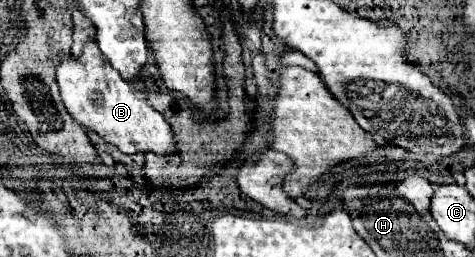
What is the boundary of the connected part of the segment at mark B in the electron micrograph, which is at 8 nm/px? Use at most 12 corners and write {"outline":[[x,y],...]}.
{"outline":[[61,55],[71,117],[123,153],[175,151],[165,117],[101,55]]}

